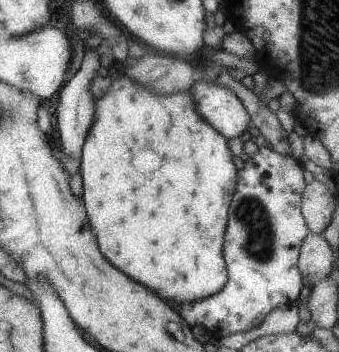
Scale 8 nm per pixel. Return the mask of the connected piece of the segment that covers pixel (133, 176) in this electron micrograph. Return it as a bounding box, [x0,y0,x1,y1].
[80,75,238,307]

